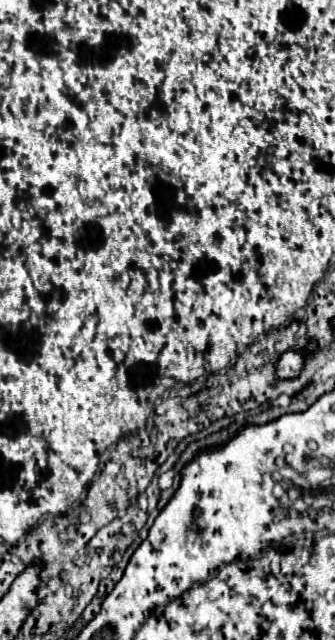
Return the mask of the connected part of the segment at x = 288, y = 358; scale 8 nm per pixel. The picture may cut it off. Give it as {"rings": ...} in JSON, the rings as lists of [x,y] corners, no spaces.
{"rings":[[[284,352],[276,364],[278,378],[296,378],[304,366],[304,356],[300,352]]]}

